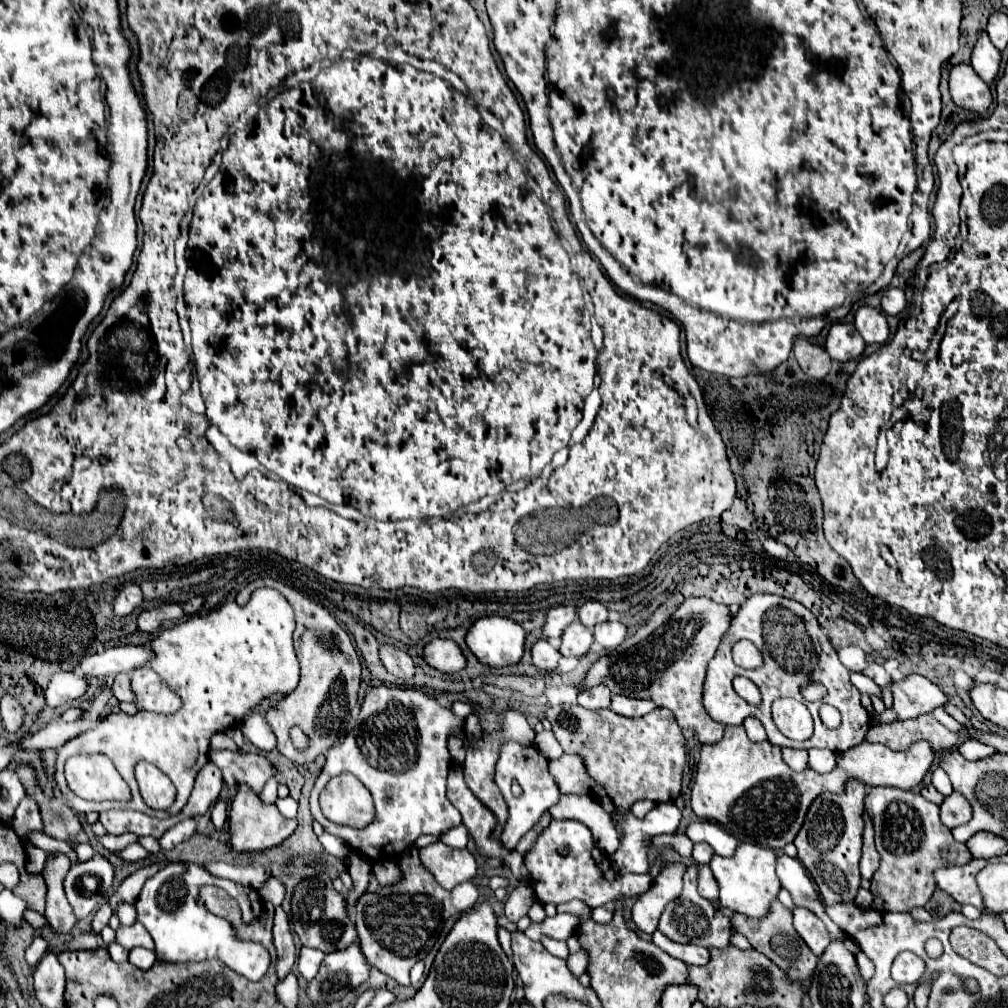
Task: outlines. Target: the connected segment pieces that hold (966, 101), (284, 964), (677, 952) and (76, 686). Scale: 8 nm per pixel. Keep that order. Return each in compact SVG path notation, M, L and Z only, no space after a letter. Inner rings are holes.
M958 64L950 70L950 96L962 110L984 116L992 104L990 88L968 64Z
M280 906L276 908L276 918L274 918L274 930L272 930L272 934L274 934L276 954L278 954L276 974L278 974L278 980L284 980L290 974L292 966L294 966L296 946L294 946L290 928L288 928L288 916L286 916L286 912Z
M658 930L652 934L652 942L656 946L660 946L664 952L668 952L670 956L684 960L686 964L694 964L694 966L704 966L710 960L710 952L704 946L694 946L694 944L676 944L672 940L668 940L664 934L660 934Z
M56 672L50 678L48 690L46 690L46 704L50 708L62 708L68 702L74 702L86 694L86 678L74 674L74 672Z

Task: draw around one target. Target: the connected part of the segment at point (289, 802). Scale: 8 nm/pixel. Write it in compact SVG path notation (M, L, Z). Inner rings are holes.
M288 796L288 798L278 798L276 806L278 806L278 810L280 810L282 816L286 816L286 818L296 818L298 802L296 802L294 798L290 798L290 796Z

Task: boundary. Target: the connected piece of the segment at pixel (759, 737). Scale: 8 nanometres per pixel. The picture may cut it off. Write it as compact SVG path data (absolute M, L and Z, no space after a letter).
M746 718L746 720L744 720L744 728L746 728L746 734L748 734L750 740L754 740L754 742L766 740L766 730L764 730L764 726L760 724L758 718Z

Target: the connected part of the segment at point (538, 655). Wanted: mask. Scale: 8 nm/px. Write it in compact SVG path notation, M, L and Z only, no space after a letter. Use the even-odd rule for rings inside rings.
M562 636L558 640L546 640L541 638L532 646L532 660L534 666L540 670L540 674L548 674L558 666L560 660L560 652L558 652L561 645Z

